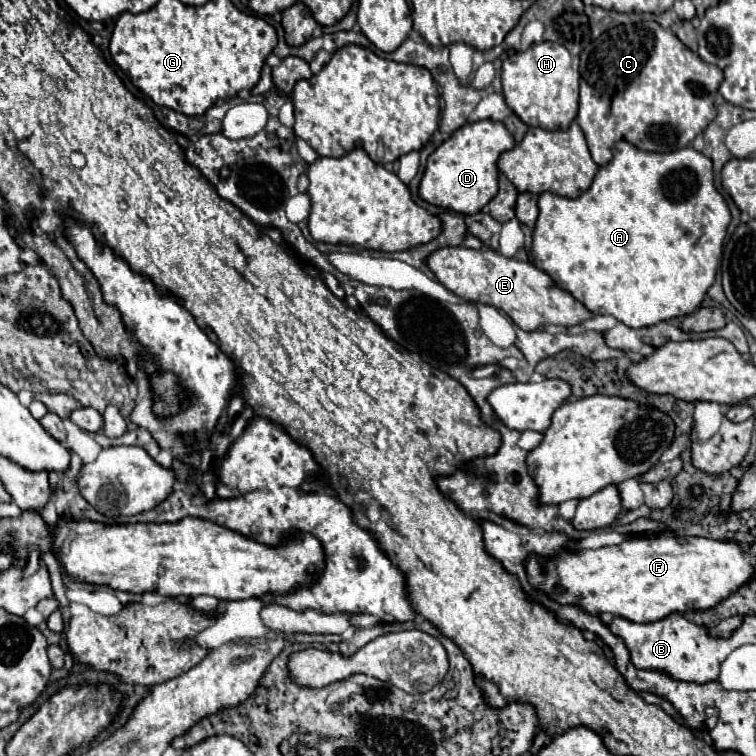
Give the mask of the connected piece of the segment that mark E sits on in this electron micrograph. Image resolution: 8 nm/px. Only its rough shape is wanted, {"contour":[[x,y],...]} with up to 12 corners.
{"contour":[[442,247],[426,265],[524,331],[592,317],[532,263]]}

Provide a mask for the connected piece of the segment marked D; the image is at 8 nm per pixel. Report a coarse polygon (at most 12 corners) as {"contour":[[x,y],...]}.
{"contour":[[488,119],[428,157],[420,197],[462,215],[498,191],[512,135]]}

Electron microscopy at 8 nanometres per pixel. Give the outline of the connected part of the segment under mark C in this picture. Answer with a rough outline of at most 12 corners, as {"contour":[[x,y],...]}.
{"contour":[[652,19],[580,53],[576,121],[600,167],[620,139],[688,147],[722,81]]}

